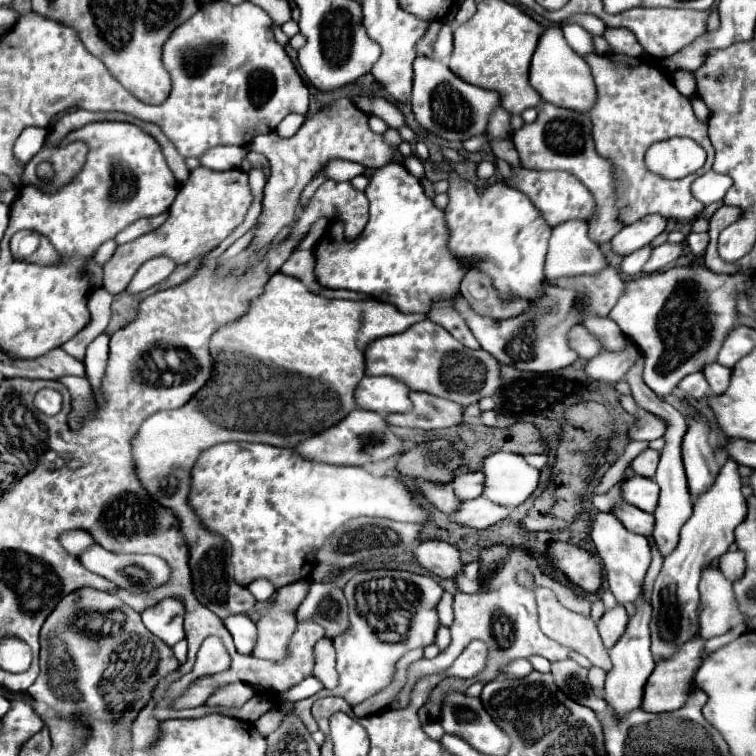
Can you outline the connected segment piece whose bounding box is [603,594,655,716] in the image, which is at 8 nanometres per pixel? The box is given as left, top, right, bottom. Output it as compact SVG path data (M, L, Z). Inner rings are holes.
M641 594L635 600L635 614L629 616L625 634L619 638L619 642L609 650L613 668L607 672L607 680L605 680L605 688L603 688L603 698L607 700L607 704L613 708L613 712L617 716L625 716L627 712L635 710L641 706L641 698L643 698L643 686L649 678L649 674L655 668L655 660L651 656L651 630L649 630L649 622L651 622L651 604L645 600L645 596Z

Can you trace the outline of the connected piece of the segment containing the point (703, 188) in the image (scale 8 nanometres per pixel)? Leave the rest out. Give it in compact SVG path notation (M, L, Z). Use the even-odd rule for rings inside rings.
M709 170L707 174L699 176L693 186L691 186L691 192L693 196L703 202L703 204L711 204L711 202L719 202L723 200L723 196L727 194L727 190L733 186L733 180L725 174L719 174L719 172L713 172Z

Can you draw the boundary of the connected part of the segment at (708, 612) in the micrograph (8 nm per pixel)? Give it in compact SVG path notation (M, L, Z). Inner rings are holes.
M707 566L703 570L699 590L701 590L701 602L697 608L699 638L709 640L713 636L729 632L739 624L747 624L747 618L741 612L739 602L735 600L731 582L725 580L715 566Z

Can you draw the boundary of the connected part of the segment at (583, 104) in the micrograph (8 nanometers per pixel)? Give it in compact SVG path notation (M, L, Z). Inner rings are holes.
M559 26L545 28L543 36L539 38L537 50L531 60L529 82L545 102L551 102L559 108L571 108L575 112L589 114L597 102L597 88L595 88L589 68L587 68L587 62L577 52L571 50L571 46L565 42Z

